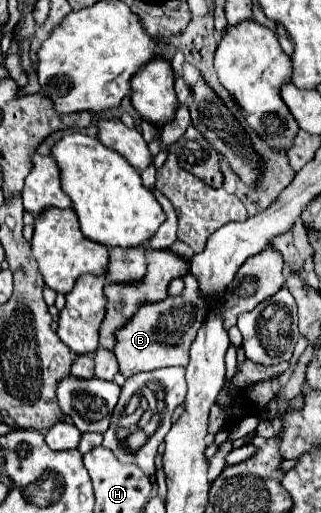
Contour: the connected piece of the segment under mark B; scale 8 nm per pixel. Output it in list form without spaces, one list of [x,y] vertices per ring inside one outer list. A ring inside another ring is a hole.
[[[190,273],[182,275],[186,289],[178,297],[168,297],[160,303],[150,303],[138,309],[138,313],[120,329],[116,331],[116,349],[114,355],[120,365],[120,373],[124,377],[132,377],[142,371],[154,371],[160,367],[172,365],[188,365],[188,349],[196,337],[200,323],[204,321],[206,307],[198,295],[198,283]],[[164,319],[172,319],[172,327],[164,323]]]

